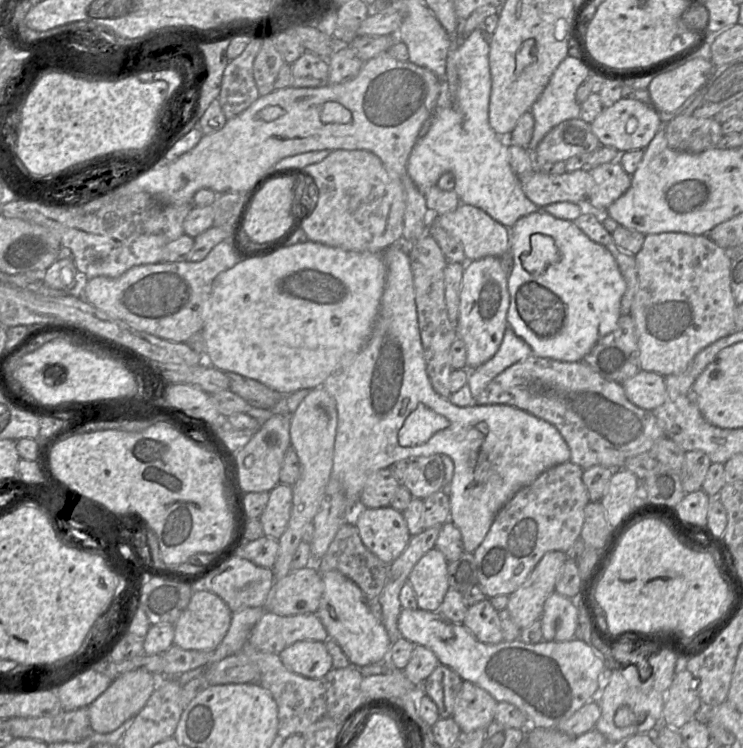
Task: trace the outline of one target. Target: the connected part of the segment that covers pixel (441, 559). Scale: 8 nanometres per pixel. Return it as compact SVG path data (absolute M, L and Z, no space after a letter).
M436 547L432 548L413 567L407 581L414 590L419 609L439 611L450 589L447 559Z

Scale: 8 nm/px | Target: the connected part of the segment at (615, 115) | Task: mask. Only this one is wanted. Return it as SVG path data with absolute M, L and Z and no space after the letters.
M622 97L612 106L604 107L590 125L601 145L623 153L635 149L644 150L663 126L663 122L652 105L647 105L637 99Z

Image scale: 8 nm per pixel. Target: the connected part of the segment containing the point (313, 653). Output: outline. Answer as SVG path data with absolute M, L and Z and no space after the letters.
M298 641L278 655L288 670L308 679L320 679L333 669L325 642Z

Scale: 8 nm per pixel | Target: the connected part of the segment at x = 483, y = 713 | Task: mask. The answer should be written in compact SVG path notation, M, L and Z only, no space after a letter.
M463 682L452 718L461 732L472 732L495 721L497 703L484 689Z

